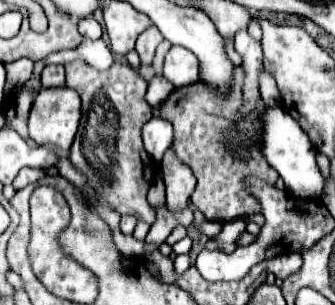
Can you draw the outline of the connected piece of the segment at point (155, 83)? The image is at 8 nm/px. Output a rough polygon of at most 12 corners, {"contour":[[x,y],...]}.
{"contour":[[162,76],[148,82],[146,102],[158,108],[175,87]]}

